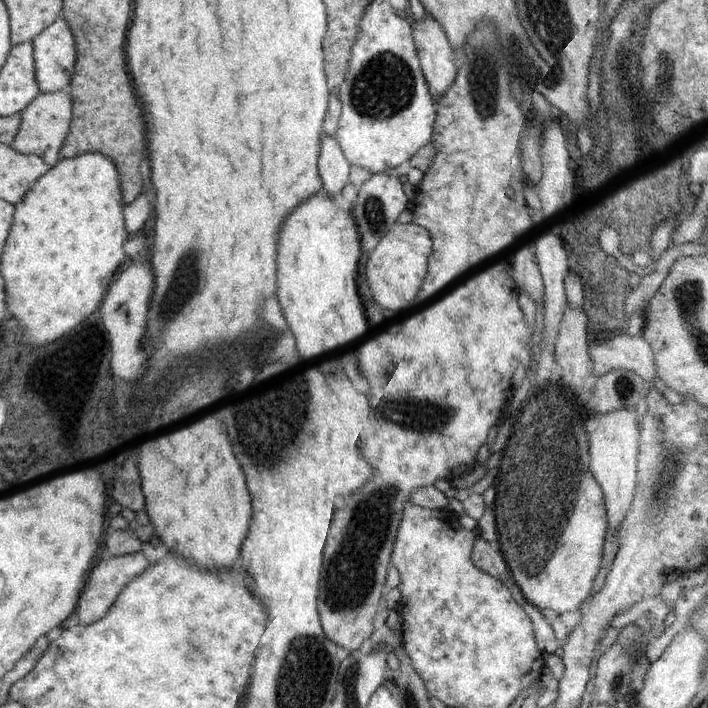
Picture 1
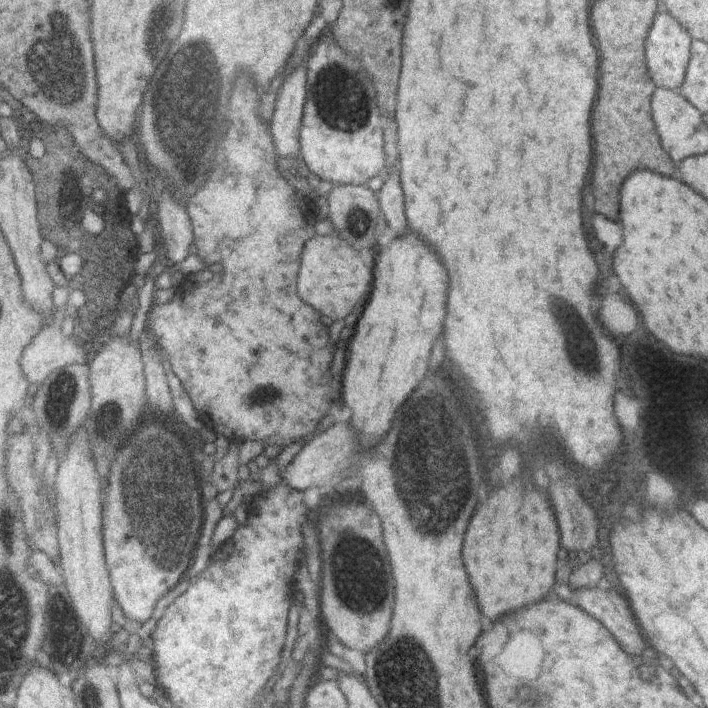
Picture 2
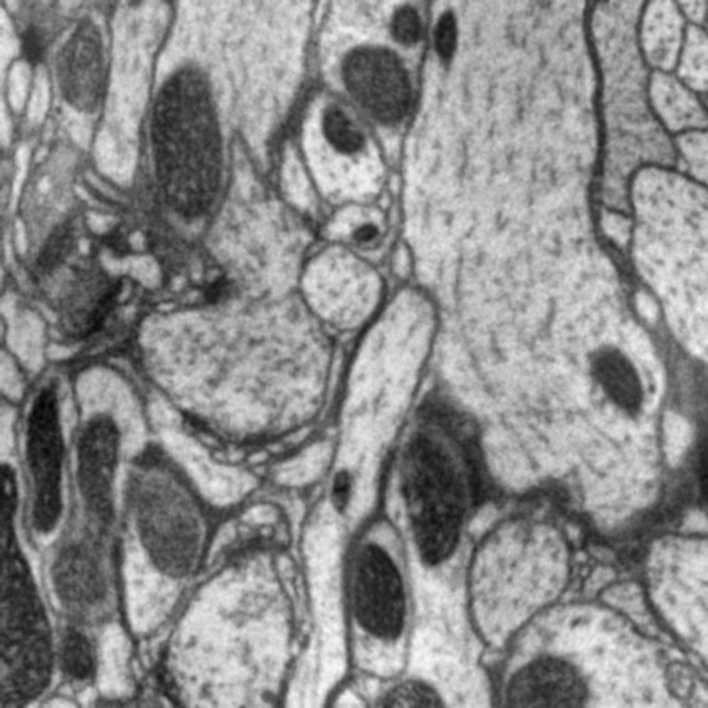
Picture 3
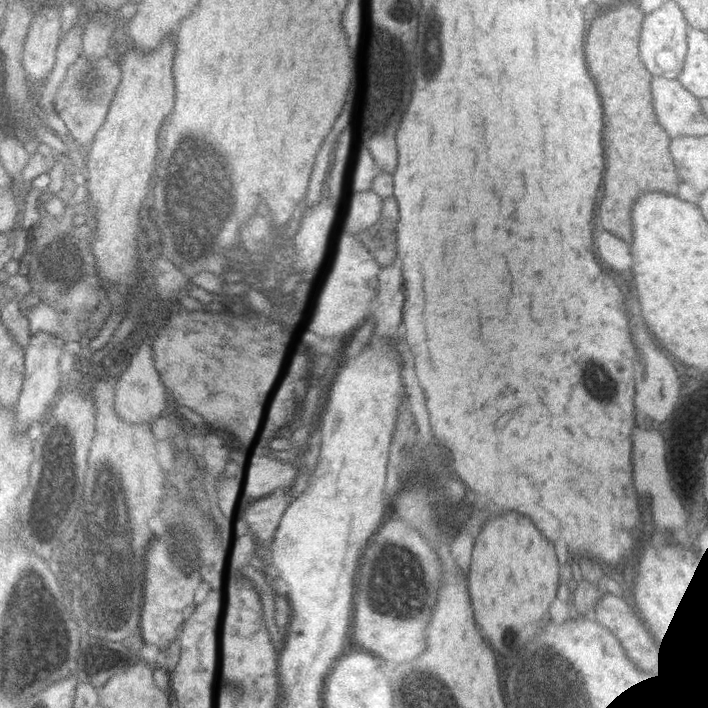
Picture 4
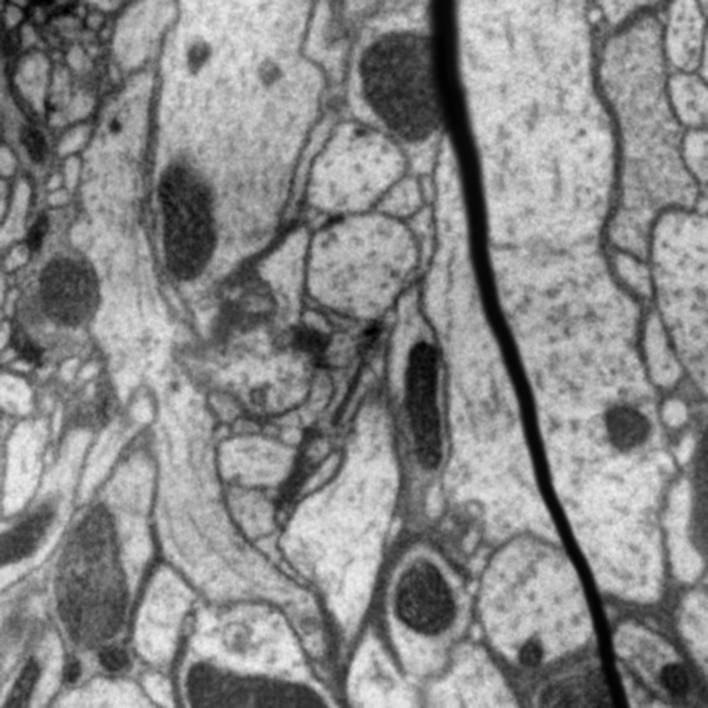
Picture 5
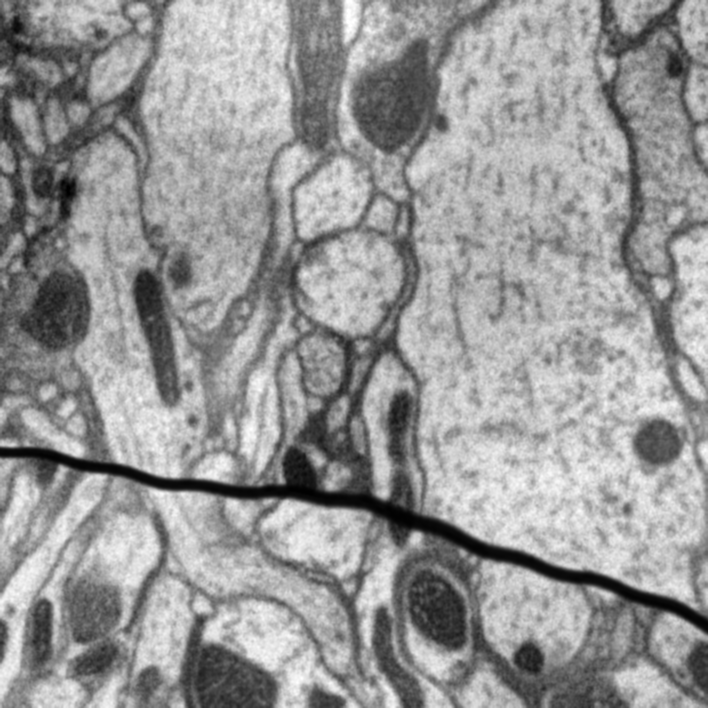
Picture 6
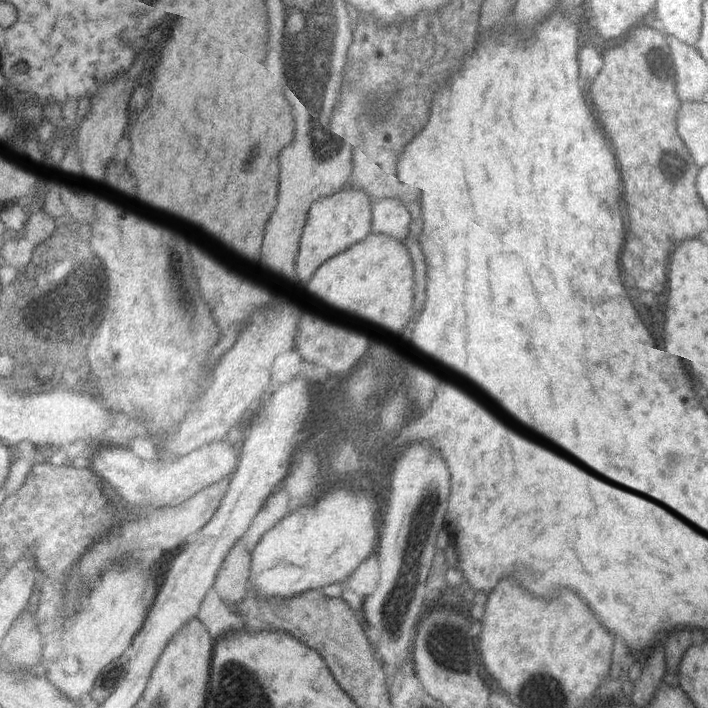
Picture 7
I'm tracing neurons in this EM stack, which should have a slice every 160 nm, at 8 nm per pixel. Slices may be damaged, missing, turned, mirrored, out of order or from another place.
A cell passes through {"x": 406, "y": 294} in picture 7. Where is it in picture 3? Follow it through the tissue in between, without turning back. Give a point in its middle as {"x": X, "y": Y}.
{"x": 340, "y": 287}

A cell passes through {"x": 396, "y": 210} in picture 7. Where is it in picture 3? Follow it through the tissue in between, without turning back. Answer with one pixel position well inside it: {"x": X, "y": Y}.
{"x": 365, "y": 226}

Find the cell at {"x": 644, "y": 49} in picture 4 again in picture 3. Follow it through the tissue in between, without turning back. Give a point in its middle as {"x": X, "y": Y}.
{"x": 662, "y": 26}

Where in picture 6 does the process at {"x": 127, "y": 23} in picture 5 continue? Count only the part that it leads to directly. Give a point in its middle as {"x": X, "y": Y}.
{"x": 114, "y": 70}

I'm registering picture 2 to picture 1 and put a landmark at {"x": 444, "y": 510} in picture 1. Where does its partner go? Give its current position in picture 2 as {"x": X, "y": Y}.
{"x": 249, "y": 490}

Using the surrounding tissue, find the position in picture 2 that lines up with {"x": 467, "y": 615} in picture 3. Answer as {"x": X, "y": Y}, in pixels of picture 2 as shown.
{"x": 465, "y": 600}

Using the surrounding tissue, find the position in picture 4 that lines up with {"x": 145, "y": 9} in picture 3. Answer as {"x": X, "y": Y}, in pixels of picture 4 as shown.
{"x": 163, "y": 28}

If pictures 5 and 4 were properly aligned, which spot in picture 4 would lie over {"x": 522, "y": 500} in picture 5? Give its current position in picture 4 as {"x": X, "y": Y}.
{"x": 496, "y": 486}

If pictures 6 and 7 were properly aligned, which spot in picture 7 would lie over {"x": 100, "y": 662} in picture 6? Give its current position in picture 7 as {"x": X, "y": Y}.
{"x": 110, "y": 676}

